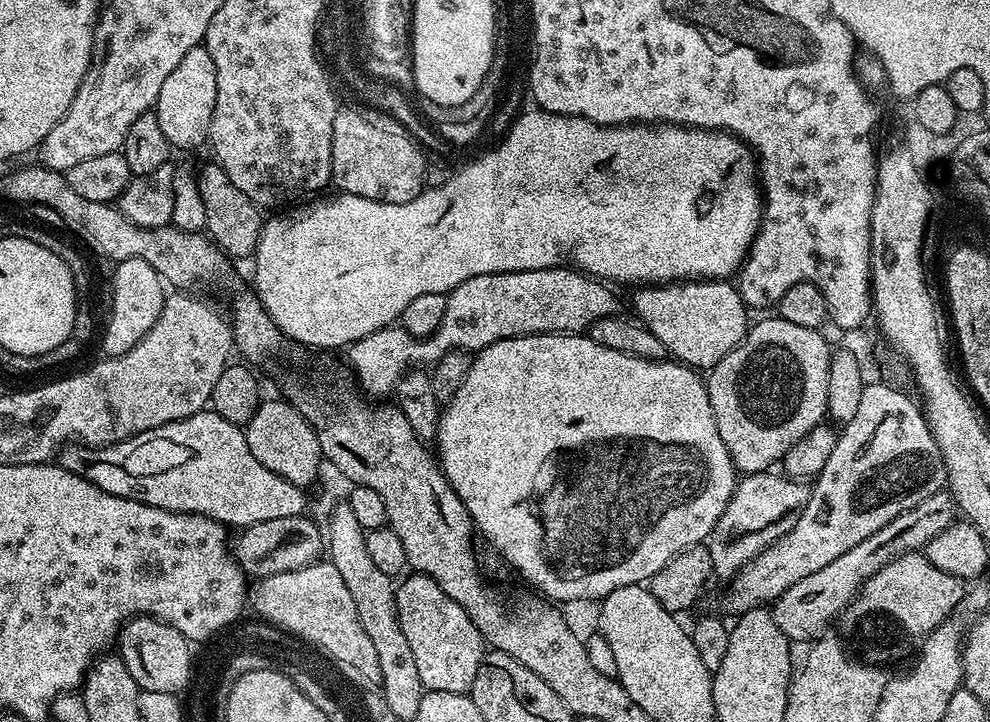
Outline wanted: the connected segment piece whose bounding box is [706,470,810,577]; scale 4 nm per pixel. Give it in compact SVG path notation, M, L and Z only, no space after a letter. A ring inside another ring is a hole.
M749 472L737 479L734 494L706 541L716 576L727 577L739 572L745 562L760 553L770 542L769 537L752 536L755 532L764 532L771 524L782 523L787 516L795 517L806 506L809 485L777 472Z

